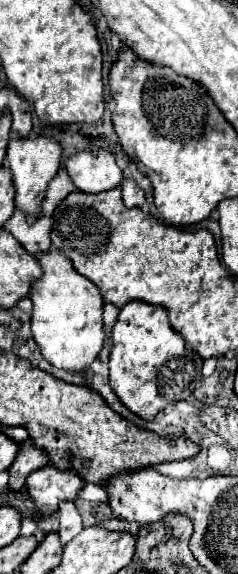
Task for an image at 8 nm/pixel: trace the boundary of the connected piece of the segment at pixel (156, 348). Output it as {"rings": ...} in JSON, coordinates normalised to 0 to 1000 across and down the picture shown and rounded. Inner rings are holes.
{"rings":[[[538,526],[471,571],[479,606],[462,613],[462,669],[487,690],[605,732],[647,725],[706,704],[782,697],[849,666],[857,627],[782,606],[773,589],[714,568],[697,537],[613,526]]]}

